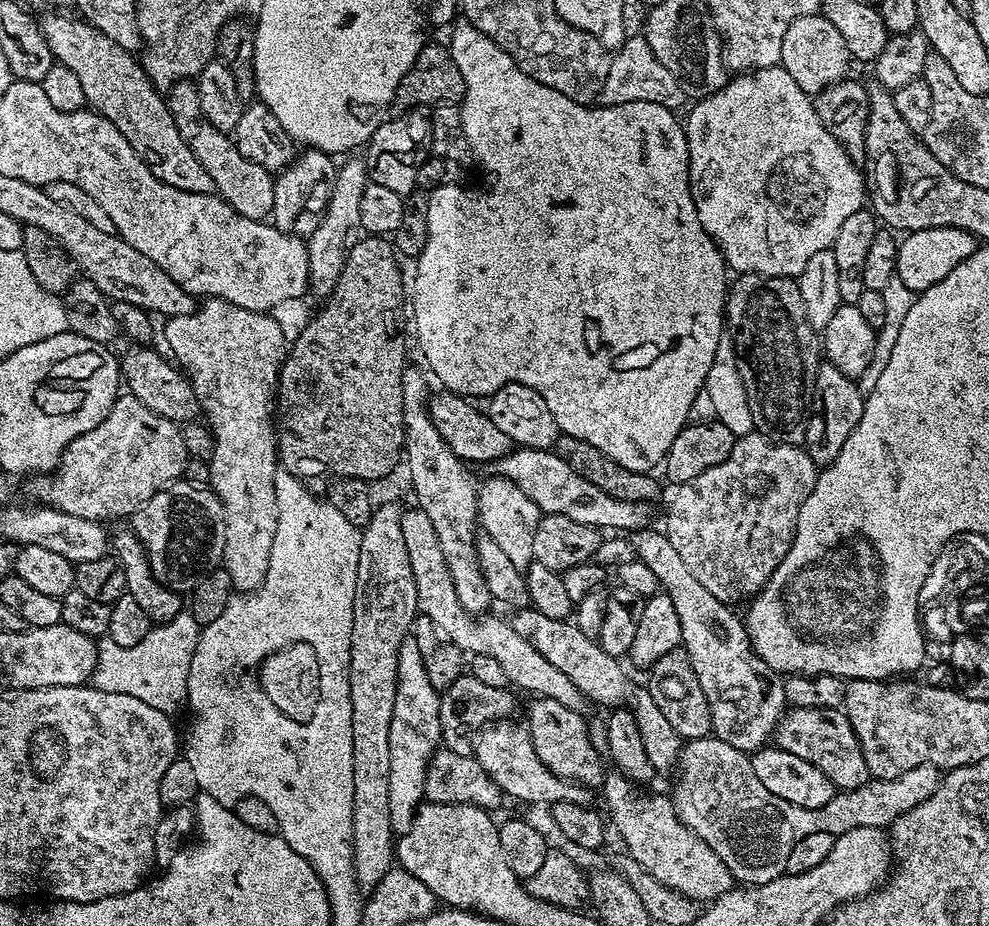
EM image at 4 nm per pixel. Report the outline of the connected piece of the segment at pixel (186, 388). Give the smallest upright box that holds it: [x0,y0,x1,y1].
[118,346,198,422]

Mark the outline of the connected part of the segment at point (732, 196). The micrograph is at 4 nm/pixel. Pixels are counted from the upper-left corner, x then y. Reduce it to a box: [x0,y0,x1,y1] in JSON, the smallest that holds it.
[683,66,866,278]

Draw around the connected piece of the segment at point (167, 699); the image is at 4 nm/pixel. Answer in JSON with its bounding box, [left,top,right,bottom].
[91,610,200,714]

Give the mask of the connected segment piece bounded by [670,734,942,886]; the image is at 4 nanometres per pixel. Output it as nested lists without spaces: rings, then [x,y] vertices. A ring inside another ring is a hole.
[[[714,734],[703,736],[701,740],[687,741],[680,754],[679,767],[681,772],[676,780],[676,789],[670,792],[670,799],[678,818],[718,854],[732,871],[734,880],[744,886],[765,884],[785,875],[786,858],[790,858],[794,842],[802,842],[806,834],[829,832],[838,837],[846,830],[855,828],[887,829],[895,824],[900,816],[915,810],[919,804],[927,804],[942,783],[941,769],[927,764],[914,770],[906,770],[906,774],[893,780],[869,779],[868,783],[854,789],[853,792],[837,791],[832,800],[821,808],[803,808],[786,802],[786,798],[778,798],[778,794],[770,794],[770,790],[766,790],[766,786],[758,782],[758,774],[754,774],[751,755],[742,750],[734,750],[730,742],[722,742]]]

